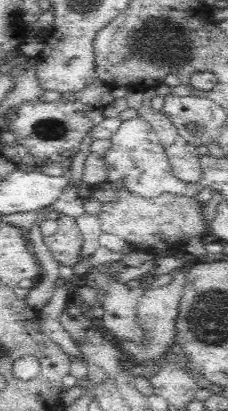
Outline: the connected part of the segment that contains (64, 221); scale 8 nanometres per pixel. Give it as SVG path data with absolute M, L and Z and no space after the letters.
M62 212L52 213L52 216L57 221L58 229L53 235L44 237L45 246L59 264L73 267L80 261L79 251L84 241L76 218Z

